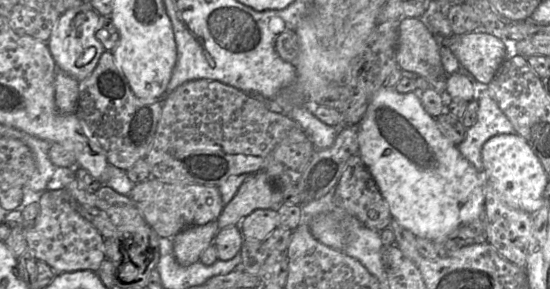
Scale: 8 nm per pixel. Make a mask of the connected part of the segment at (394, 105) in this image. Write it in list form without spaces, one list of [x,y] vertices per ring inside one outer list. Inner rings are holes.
[[[382,87],[358,125],[359,155],[374,178],[390,212],[416,238],[435,241],[478,218],[485,209],[486,181],[443,133],[437,119],[424,108],[419,93],[401,94]]]

